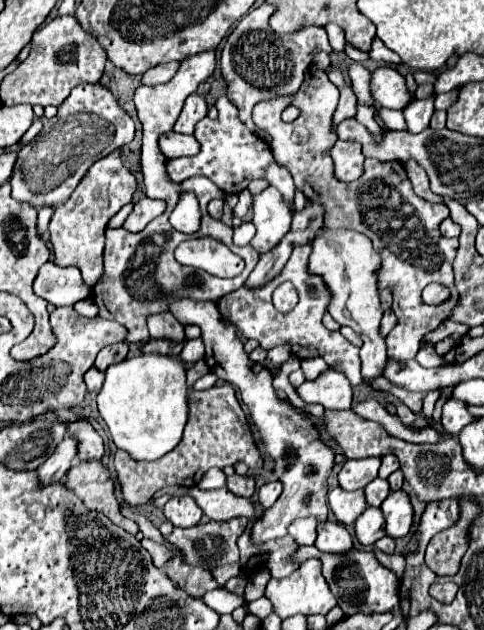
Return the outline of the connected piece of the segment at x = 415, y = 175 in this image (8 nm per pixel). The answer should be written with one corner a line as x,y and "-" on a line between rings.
409,161
409,163
405,163
405,169
407,169
407,175
411,179
415,195
419,195
419,197
423,197
425,201
431,201
431,203
445,203
445,199
441,195
435,195
429,189
429,179
427,179
425,171
421,171
421,167
417,167
417,163

